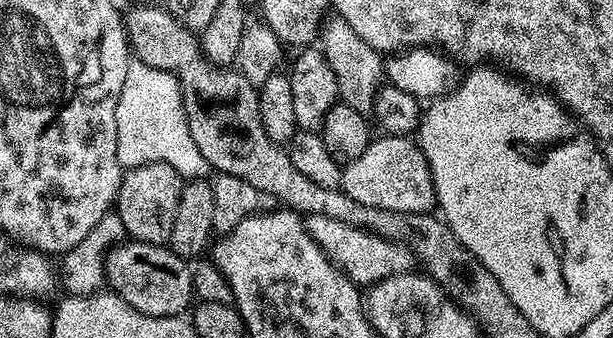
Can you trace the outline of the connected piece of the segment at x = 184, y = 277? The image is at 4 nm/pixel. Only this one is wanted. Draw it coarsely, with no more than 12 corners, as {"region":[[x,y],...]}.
{"region":[[126,239],[106,255],[106,281],[149,317],[185,314],[187,258]]}

